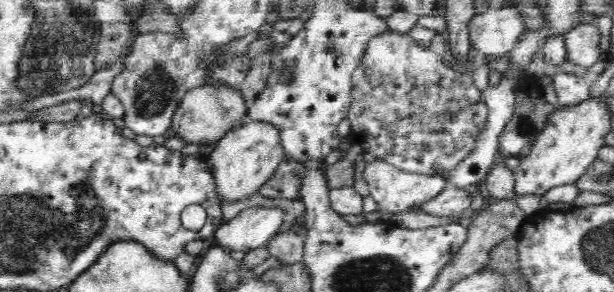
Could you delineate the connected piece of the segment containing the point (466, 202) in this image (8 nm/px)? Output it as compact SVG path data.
M453 186L444 190L422 204L420 209L428 215L436 216L458 216L472 204L472 194L468 192L466 186Z

